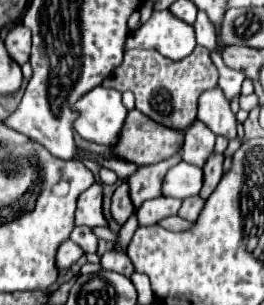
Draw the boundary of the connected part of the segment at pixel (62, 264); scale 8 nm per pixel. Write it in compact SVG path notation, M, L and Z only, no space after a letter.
M64 241L62 245L60 245L60 249L58 249L58 255L56 255L56 261L58 261L58 269L60 271L66 271L66 269L70 269L80 257L84 255L84 251L82 251L82 247L80 245L76 245L74 241Z

